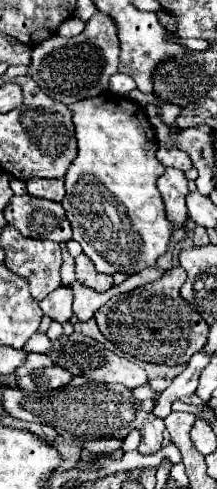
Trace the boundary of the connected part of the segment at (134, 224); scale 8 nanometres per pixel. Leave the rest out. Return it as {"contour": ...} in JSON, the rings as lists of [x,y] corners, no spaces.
{"contour":[[[110,92],[70,104],[70,110],[74,110],[78,156],[64,178],[66,196],[62,200],[62,206],[66,210],[66,218],[72,224],[74,240],[80,242],[84,254],[94,262],[98,272],[124,272],[132,276],[144,268],[154,266],[156,260],[168,252],[170,240],[176,230],[188,226],[176,226],[168,220],[164,202],[156,190],[156,180],[164,172],[164,166],[156,158],[158,144],[154,140],[152,124],[146,114],[142,116],[142,110],[136,102],[128,98],[118,98]]]}

